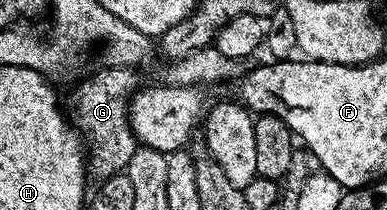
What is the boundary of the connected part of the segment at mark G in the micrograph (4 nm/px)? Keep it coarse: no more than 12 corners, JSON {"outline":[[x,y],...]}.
{"outline":[[127,65],[104,67],[72,95],[71,118],[96,181],[121,174],[138,146]]}

